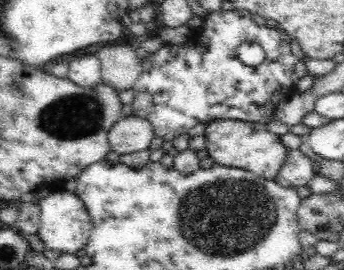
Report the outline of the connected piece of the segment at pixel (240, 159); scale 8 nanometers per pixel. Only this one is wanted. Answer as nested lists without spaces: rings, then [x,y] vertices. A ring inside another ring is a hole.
[[[217,120],[209,124],[204,135],[206,149],[216,164],[247,169],[255,176],[271,181],[279,176],[289,150],[280,136],[269,132],[267,126],[261,123]]]

